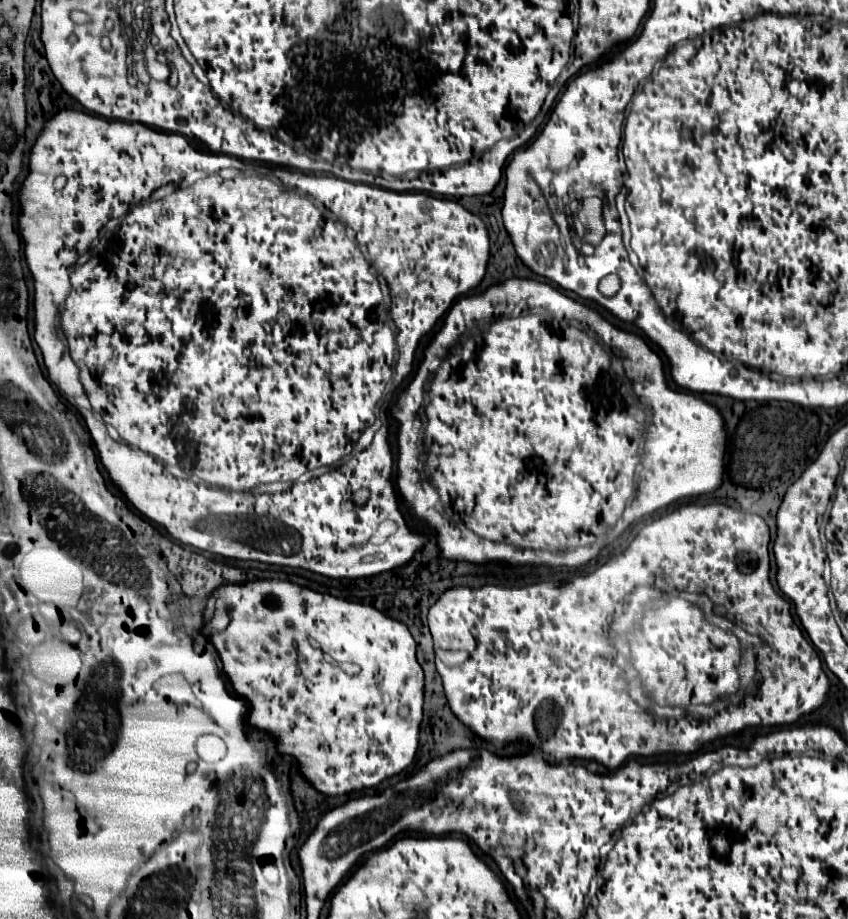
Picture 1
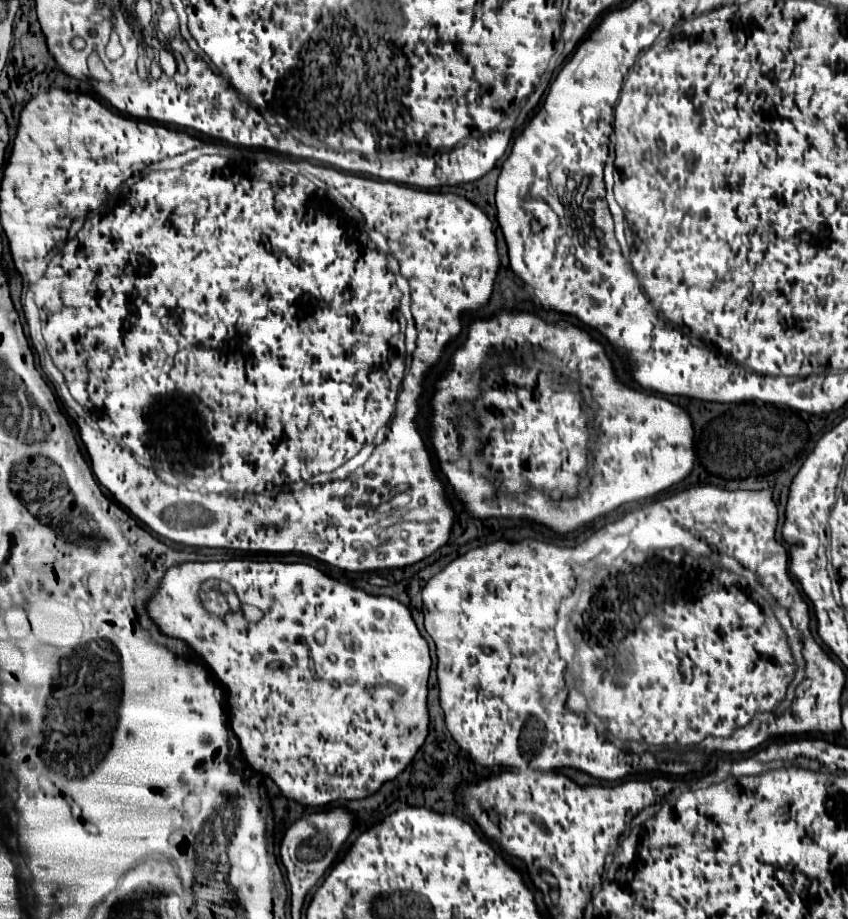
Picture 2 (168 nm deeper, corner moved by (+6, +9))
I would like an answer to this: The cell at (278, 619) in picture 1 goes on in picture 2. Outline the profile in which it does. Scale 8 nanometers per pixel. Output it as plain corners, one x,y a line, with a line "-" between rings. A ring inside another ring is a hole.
193,561
193,563
183,563
183,565
173,565
165,571
161,577
155,593
151,599
145,603
147,615
151,621
157,625
157,629
167,635
185,641
201,659
203,663
213,671
213,675
219,679
219,683
227,691
227,703
229,703
229,725
239,739
241,755
245,757
247,765
257,771
267,775
269,779
275,781
279,787
281,795
287,799
293,799
301,805
309,807
325,807
333,801
345,799
345,801
355,801
355,799
365,799
381,789
385,781
395,779
399,773
405,771
405,767
413,761
415,753
419,747
425,743
429,735
429,709
427,709
427,679
431,671
431,655
429,655
429,643
417,633
417,625
411,617
411,611
399,603
393,597
385,595
369,595
359,587
353,587
351,583
343,583
339,579
329,577
321,569
307,565
307,563
279,563
279,561
-
211,577
219,577
221,581
229,581
241,599
241,603
255,605
263,611
261,621
249,623
243,613
229,613
225,617
211,615
199,601
199,587

